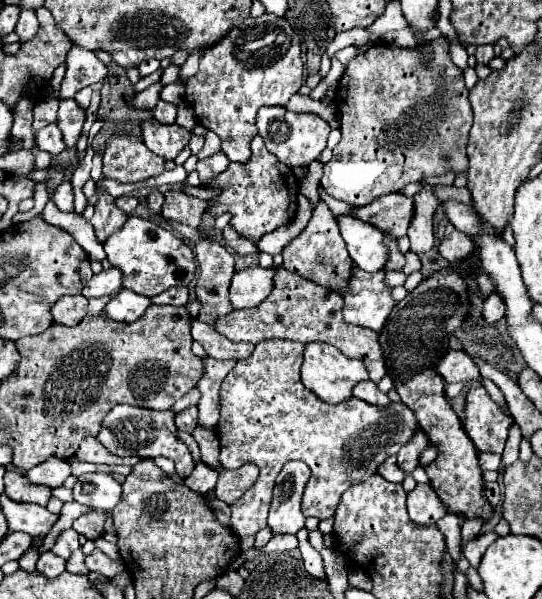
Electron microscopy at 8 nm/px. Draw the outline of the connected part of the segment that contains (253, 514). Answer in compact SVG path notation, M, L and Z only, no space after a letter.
M266 339L256 345L252 355L248 359L240 359L236 367L226 375L226 379L220 385L220 421L218 421L218 439L220 439L220 463L226 469L236 469L244 463L256 463L260 467L258 481L236 501L230 505L232 517L230 527L238 537L256 535L260 529L266 527L266 513L272 499L272 489L276 475L280 473L282 465L292 459L306 461L306 465L312 471L312 477L306 485L304 499L302 499L302 511L308 517L328 519L334 515L342 493L370 475L376 473L376 467L390 455L396 455L404 443L412 437L412 431L416 431L416 415L410 407L406 407L402 401L390 403L388 407L372 407L370 403L364 403L356 397L344 399L344 403L324 403L312 395L301 381L300 367L302 365L302 351L304 345L290 341L290 339Z

